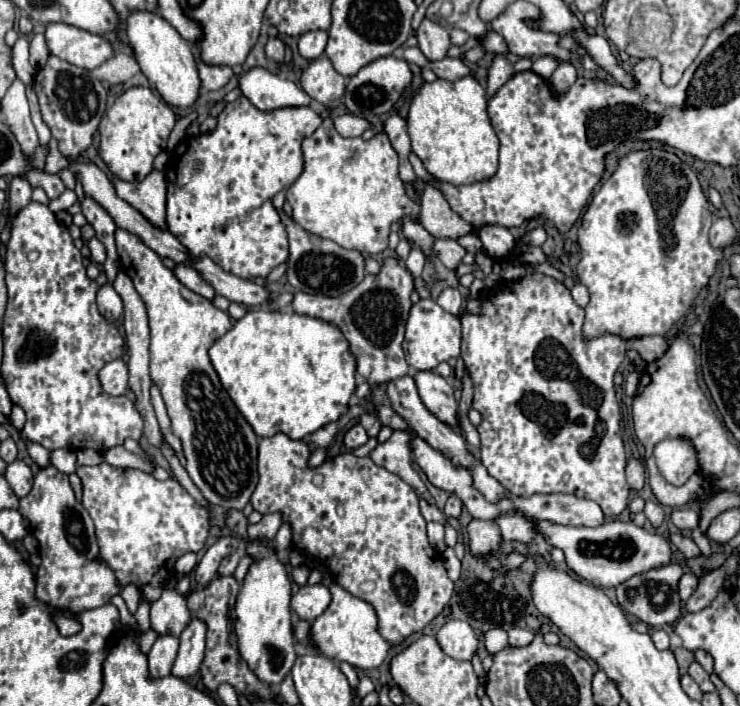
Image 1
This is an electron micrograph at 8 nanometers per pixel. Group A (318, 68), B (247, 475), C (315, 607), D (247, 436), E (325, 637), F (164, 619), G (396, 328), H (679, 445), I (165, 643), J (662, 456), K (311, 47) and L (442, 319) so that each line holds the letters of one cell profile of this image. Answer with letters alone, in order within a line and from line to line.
A
B D
C
E
F
G
H J
I
K
L

